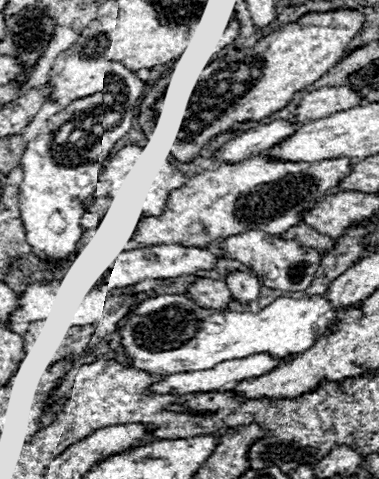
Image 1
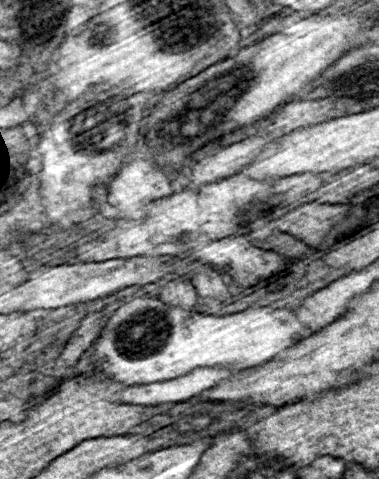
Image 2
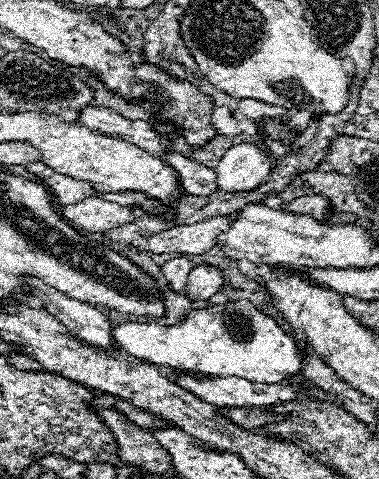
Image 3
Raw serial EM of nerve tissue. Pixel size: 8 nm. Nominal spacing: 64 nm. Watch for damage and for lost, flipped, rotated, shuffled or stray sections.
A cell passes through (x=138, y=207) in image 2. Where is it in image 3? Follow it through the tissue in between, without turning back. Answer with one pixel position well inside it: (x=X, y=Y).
(x=243, y=168)

